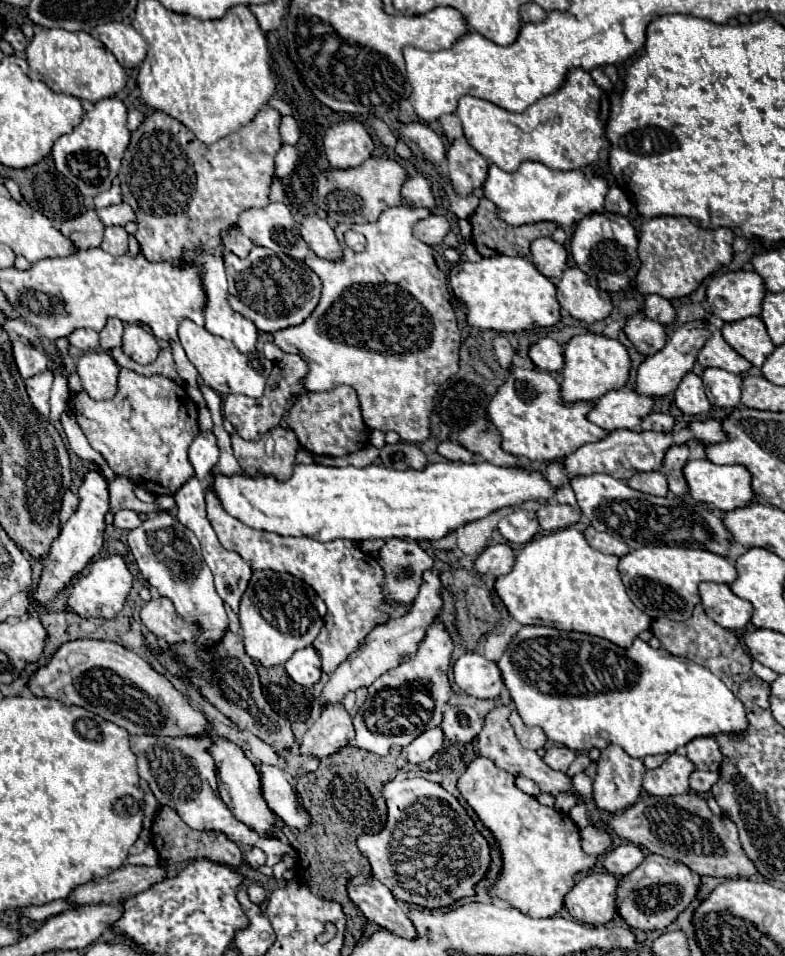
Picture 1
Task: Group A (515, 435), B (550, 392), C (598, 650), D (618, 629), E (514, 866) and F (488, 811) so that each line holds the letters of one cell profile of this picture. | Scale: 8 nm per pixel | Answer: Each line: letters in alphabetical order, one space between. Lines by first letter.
A B
C
D
E F

